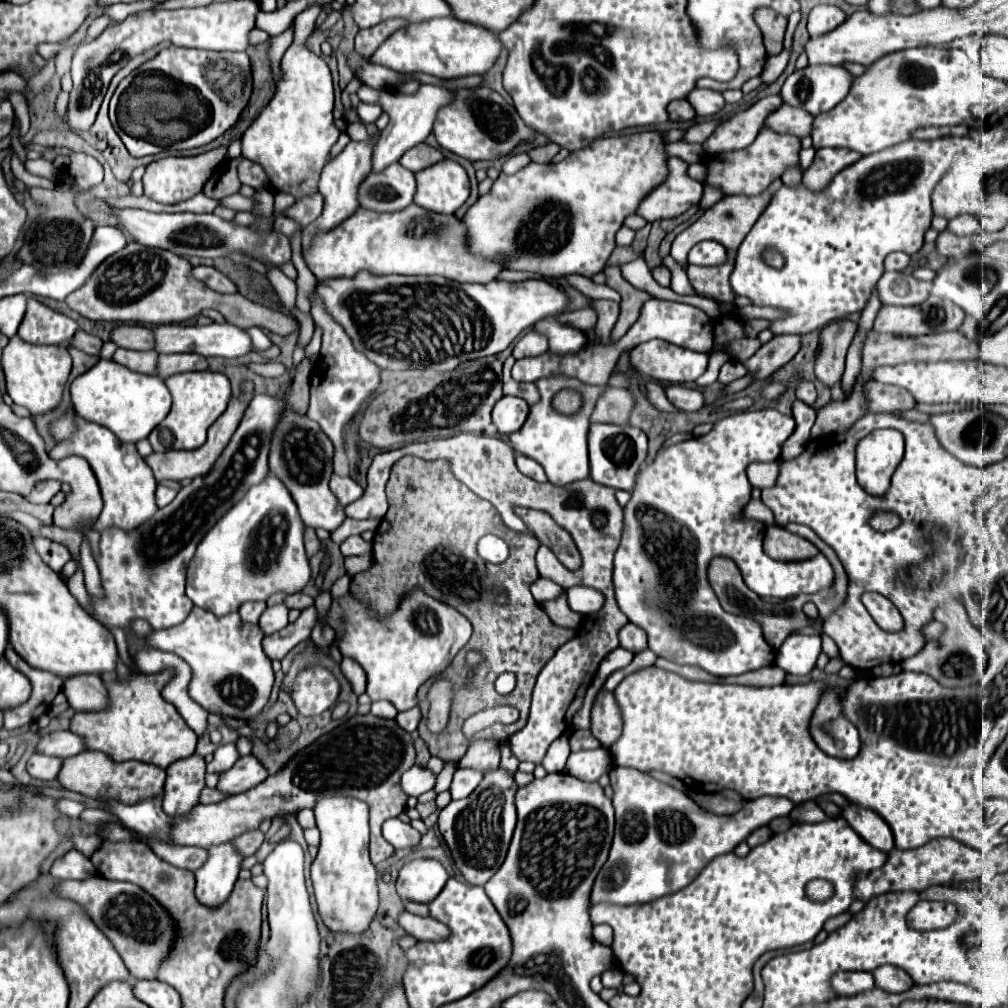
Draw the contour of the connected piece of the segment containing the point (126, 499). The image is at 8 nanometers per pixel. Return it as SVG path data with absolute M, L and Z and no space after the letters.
M76 418L76 430L72 432L70 438L58 442L50 450L50 458L60 460L70 454L80 454L82 458L86 458L100 484L104 510L96 522L96 530L108 528L108 526L118 526L124 530L136 528L136 526L140 526L140 522L148 520L158 510L158 506L154 502L156 480L154 480L152 470L144 462L144 458L138 454L136 444L122 442L118 436L114 436L104 426Z

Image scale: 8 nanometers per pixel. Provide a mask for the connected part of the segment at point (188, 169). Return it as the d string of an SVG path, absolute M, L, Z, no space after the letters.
M218 148L200 156L192 156L192 158L176 158L176 156L168 156L168 158L160 158L152 164L146 166L146 174L142 178L144 182L144 194L160 204L176 204L182 200L192 198L194 194L198 194L206 180L212 176L214 168L226 158L226 148Z

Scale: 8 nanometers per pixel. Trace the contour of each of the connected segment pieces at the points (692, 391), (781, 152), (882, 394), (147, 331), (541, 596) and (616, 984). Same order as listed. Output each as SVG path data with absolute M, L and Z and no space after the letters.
M668 386L666 396L682 412L696 412L696 410L700 410L704 406L704 396L696 388Z
M762 128L756 136L756 142L750 148L738 152L724 152L714 158L708 158L708 176L706 184L720 188L724 194L760 194L774 178L780 178L788 166L798 164L800 138L790 134L778 134L770 128Z
M876 380L868 382L867 413L894 413L896 410L914 408L914 404L914 398L904 388L888 386Z
M132 324L132 326L120 326L112 332L112 342L116 342L120 348L128 350L154 350L154 332L148 326Z
M538 578L534 584L532 584L532 596L542 604L542 602L546 602L546 600L552 600L552 598L556 598L556 596L560 596L564 590L556 584L556 582L552 582L552 580L548 580L548 578Z
M614 968L614 972L604 972L602 974L602 984L604 988L620 988L622 986L622 970Z

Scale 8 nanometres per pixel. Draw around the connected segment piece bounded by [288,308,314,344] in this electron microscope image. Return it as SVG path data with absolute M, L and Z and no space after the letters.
M292 308L292 310L288 310L288 312L290 312L296 320L302 322L302 330L300 330L300 340L298 340L298 344L308 344L310 338L312 338L312 332L314 332L314 320L312 320L312 316L300 312L298 308Z

